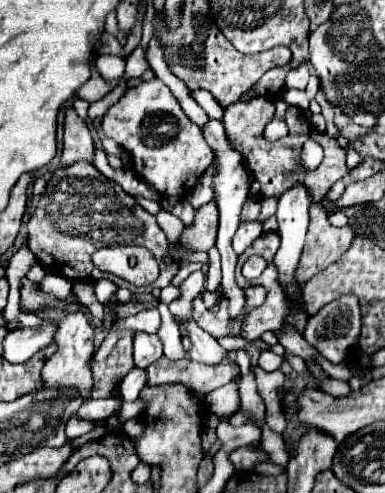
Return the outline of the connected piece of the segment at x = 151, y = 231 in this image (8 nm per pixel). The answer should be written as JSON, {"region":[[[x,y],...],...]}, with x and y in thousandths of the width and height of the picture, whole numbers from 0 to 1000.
{"region":[[[195,329],[179,341],[143,345],[122,369],[86,442],[75,446],[70,491],[75,507],[122,544],[122,552],[205,572],[221,572],[221,564],[231,572],[231,560],[242,568],[281,566],[304,576],[306,584],[314,574],[317,582],[338,586],[343,594],[371,594],[371,582],[353,582],[283,552],[262,552],[247,544],[247,535],[236,535],[236,519],[252,503],[330,495],[377,499],[413,527],[418,560],[408,572],[377,584],[377,594],[392,594],[400,584],[439,580],[444,564],[465,552],[465,535],[434,535],[423,527],[423,519],[439,515],[439,491],[429,487],[429,471],[413,462],[403,438],[377,430],[345,406],[345,398],[335,398],[304,369],[273,361],[236,329]]]}

